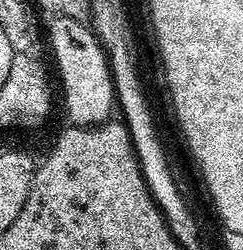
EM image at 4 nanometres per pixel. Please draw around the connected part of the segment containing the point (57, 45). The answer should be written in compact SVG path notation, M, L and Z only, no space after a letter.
M59 17L51 20L48 27L52 36L47 42L56 58L56 67L60 70L60 83L64 86L64 107L73 124L77 127L94 127L109 122L111 111L116 103L116 89L112 85L112 71L108 59L88 23L79 23L73 19Z

